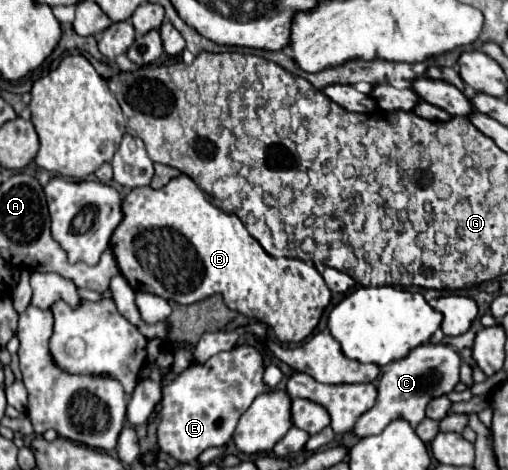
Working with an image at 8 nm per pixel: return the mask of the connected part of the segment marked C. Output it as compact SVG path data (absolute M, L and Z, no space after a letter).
M418 345L416 349L410 351L410 355L402 361L394 361L392 367L388 371L382 373L380 383L378 383L378 401L376 405L366 411L354 431L358 437L368 437L368 435L378 435L384 431L384 427L394 421L394 419L404 419L408 421L414 429L420 425L420 421L426 417L426 405L434 399L434 397L442 397L448 395L456 383L460 381L460 353L450 349L448 345Z

